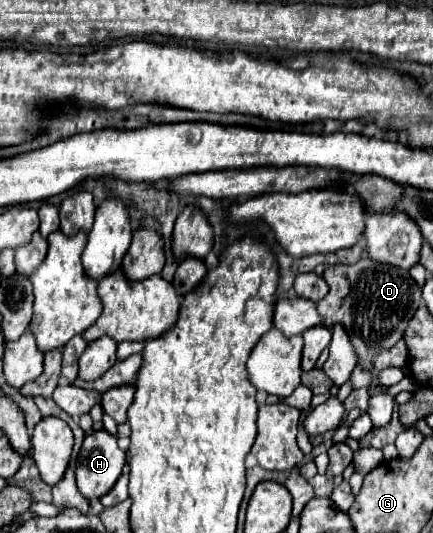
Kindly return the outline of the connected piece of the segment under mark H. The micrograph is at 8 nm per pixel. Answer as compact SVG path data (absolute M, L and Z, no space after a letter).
M105 429L85 437L75 465L77 487L83 497L95 499L105 495L121 475L125 451L117 447L117 439Z

